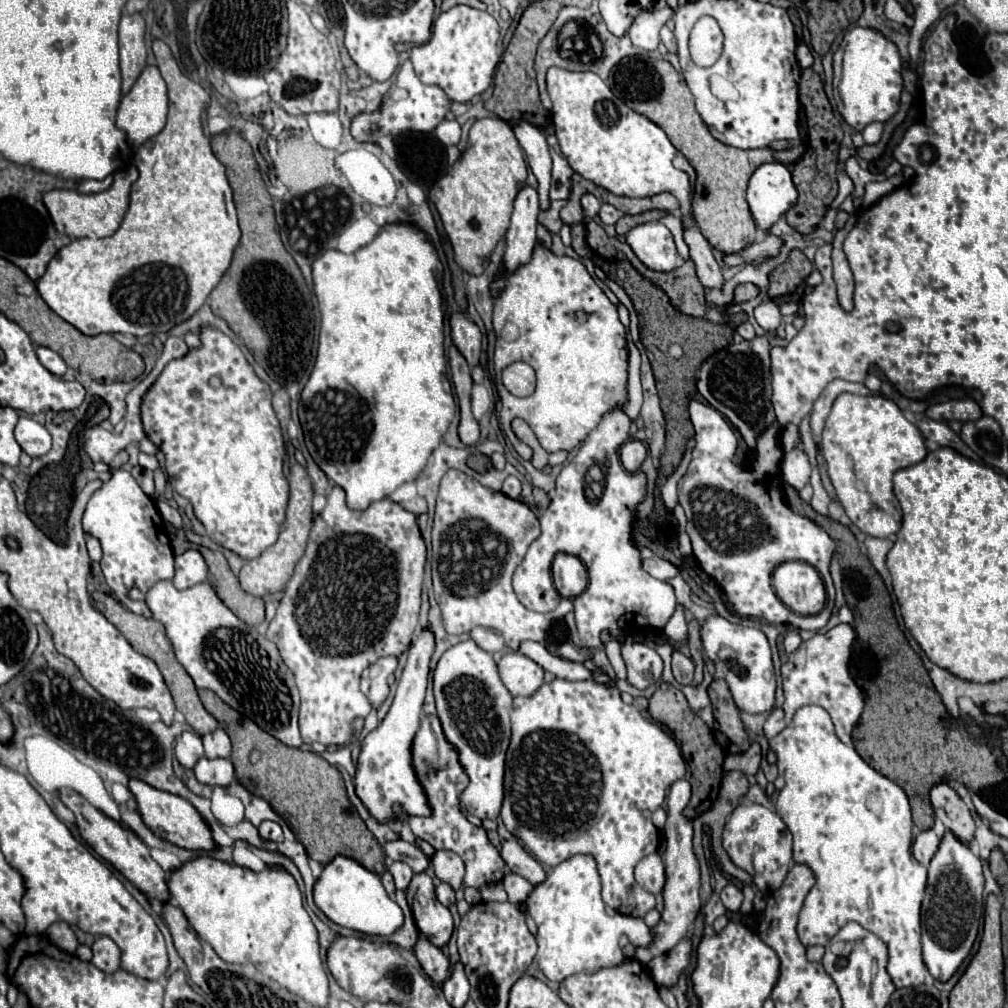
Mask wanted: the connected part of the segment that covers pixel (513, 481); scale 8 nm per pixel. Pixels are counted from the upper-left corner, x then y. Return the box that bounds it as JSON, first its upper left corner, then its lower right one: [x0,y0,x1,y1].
[501,476,521,500]

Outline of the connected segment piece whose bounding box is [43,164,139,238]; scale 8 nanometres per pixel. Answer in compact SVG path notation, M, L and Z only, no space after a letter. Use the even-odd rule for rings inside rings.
M131 164L131 168L127 168L127 170L117 170L113 184L105 192L99 192L99 194L81 194L77 190L49 190L43 196L43 202L45 202L45 208L49 210L49 216L57 228L57 232L67 234L69 238L111 236L119 228L119 224L127 212L129 190L131 190L131 184L137 180L137 176L139 176L139 172Z

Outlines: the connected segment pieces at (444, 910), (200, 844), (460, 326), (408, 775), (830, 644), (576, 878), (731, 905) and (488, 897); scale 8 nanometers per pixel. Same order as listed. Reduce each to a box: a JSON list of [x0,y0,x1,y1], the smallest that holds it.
[[407,872,453,946],[129,778,215,850],[451,314,481,368],[355,628,435,822],[763,624,863,744],[527,854,653,982],[719,884,743,912],[481,882,507,902]]

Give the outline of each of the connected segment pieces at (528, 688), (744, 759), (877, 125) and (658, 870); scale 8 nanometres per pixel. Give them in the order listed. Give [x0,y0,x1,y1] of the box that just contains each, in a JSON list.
[[499,652,543,696],[725,742,761,776],[861,122,883,144],[635,852,665,894]]

